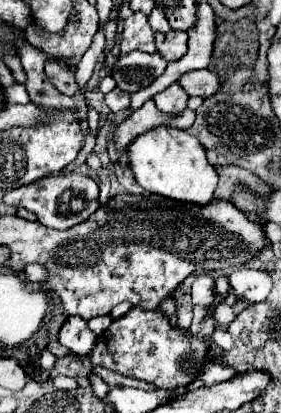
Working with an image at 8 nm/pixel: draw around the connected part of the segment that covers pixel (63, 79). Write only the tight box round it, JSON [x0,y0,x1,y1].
[45,58,79,96]

